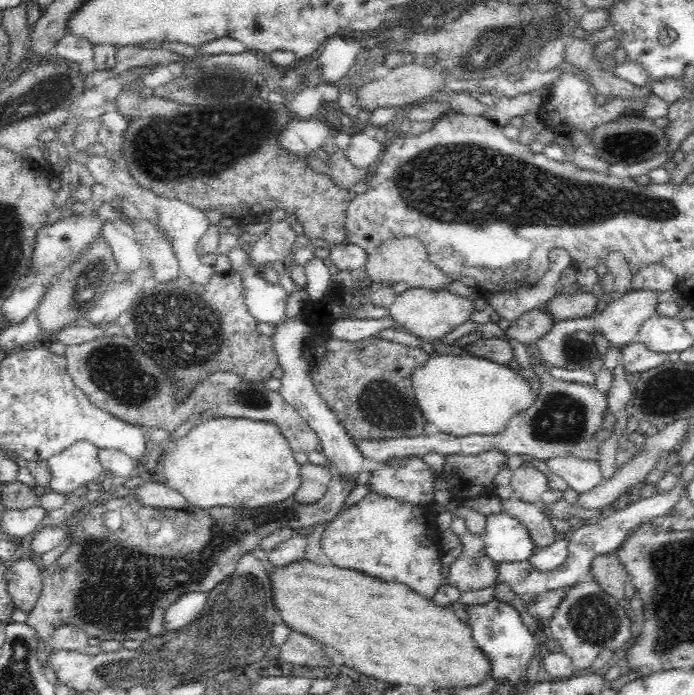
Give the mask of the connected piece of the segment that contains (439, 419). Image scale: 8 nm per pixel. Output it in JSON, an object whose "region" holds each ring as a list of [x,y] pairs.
{"region":[[[432,353],[420,368],[412,372],[412,389],[424,419],[438,431],[453,436],[492,436],[502,432],[508,420],[532,408],[536,394],[528,380],[523,380],[508,365],[468,354]]]}

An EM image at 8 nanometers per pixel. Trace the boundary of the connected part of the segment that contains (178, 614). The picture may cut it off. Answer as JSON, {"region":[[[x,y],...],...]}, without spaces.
{"region":[[[187,592],[175,600],[167,609],[164,615],[165,632],[180,630],[183,626],[196,620],[206,606],[209,593]]]}

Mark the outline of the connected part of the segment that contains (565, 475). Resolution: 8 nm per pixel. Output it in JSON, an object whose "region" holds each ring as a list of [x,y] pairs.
{"region":[[[557,457],[544,460],[551,474],[556,474],[566,483],[572,490],[578,493],[584,493],[596,488],[602,482],[602,472],[600,465],[593,460],[580,459],[576,457]]]}

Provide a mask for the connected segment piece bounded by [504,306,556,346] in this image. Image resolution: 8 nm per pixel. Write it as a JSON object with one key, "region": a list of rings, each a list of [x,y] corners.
{"region":[[[542,306],[533,308],[526,311],[520,318],[513,320],[504,330],[506,341],[509,338],[514,338],[525,346],[528,343],[536,343],[555,323],[554,317],[546,309],[542,309]]]}

